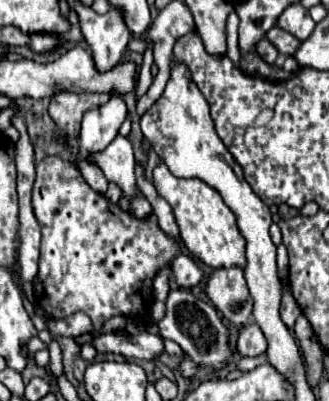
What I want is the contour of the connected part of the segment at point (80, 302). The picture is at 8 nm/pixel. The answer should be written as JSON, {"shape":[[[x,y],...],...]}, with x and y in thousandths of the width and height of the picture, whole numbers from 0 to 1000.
{"shape":[[[137,389],[112,409],[100,524],[125,564],[119,683],[100,703],[106,753],[149,788],[198,793],[222,778],[258,778],[289,823],[337,788],[453,803],[465,693],[483,673],[520,663],[538,628],[550,628],[544,603],[526,608],[477,569],[465,529],[447,549],[429,549],[368,524],[289,479],[222,404],[179,389]]]}

